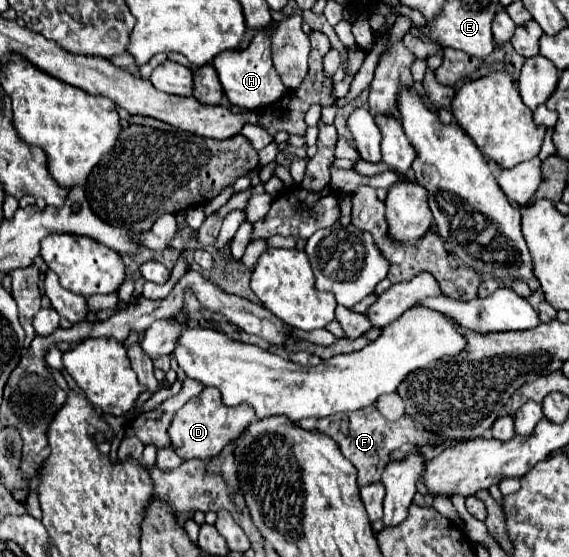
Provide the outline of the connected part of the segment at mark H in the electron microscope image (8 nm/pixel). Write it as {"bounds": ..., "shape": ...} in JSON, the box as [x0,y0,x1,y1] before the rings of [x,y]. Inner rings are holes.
{"bounds":[212,33,288,109],"shape":[[[256,33],[250,41],[250,45],[242,51],[222,51],[220,55],[216,55],[216,59],[212,61],[212,65],[218,71],[220,83],[224,87],[226,97],[230,99],[230,103],[240,105],[244,109],[260,109],[266,105],[272,105],[276,99],[284,97],[284,93],[288,91],[278,73],[274,71],[272,65],[272,55],[270,55],[270,41],[264,33]]]}

